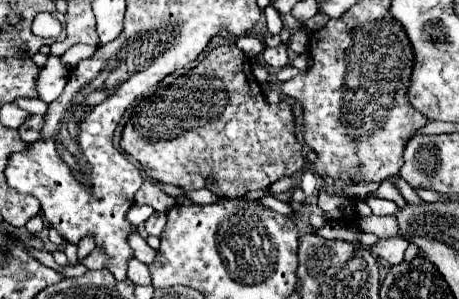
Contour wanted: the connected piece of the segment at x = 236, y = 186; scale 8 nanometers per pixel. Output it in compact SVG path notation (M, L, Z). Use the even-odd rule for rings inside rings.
M233 42L211 50L193 70L175 78L169 86L161 86L133 108L121 132L121 148L133 156L155 182L173 184L183 190L207 188L221 198L241 198L251 190L269 188L283 176L299 174L305 158L295 138L291 106L287 102L269 104L263 92L253 92L249 78L251 60Z

